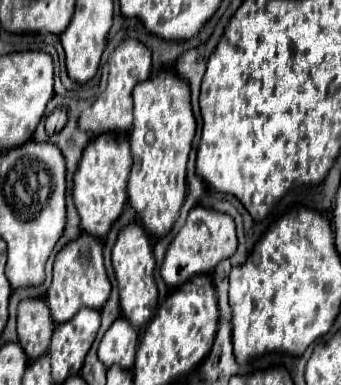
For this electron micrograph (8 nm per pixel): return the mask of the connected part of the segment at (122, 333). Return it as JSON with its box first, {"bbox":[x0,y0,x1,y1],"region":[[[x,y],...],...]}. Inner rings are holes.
{"bbox":[98,316,138,368],"region":[[[120,316],[106,330],[98,348],[98,358],[106,366],[120,364],[122,368],[132,368],[136,344],[138,344],[138,330],[130,322],[126,322],[124,316]]]}

